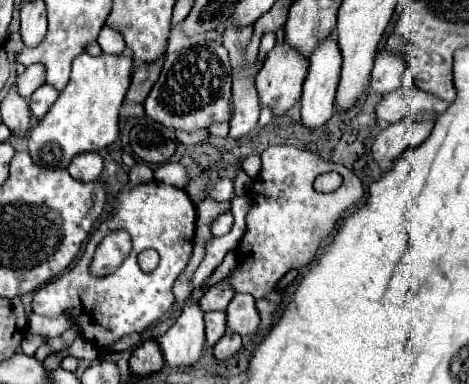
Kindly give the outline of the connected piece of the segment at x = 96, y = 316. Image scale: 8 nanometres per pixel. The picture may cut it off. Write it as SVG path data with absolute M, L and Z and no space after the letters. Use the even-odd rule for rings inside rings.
M149 181L135 187L125 185L117 195L117 203L109 219L93 231L75 267L65 271L61 277L55 277L41 285L33 293L31 309L33 313L45 317L57 317L63 313L69 315L77 323L81 337L97 349L119 341L127 333L145 333L161 317L165 317L175 303L171 287L189 261L189 255L193 251L193 235L195 207L183 189L161 181ZM117 227L125 229L131 235L133 249L117 271L107 277L93 277L89 273L93 251L103 235ZM143 249L155 249L159 253L159 265L151 273L143 273L137 265L137 255Z

